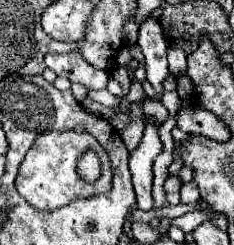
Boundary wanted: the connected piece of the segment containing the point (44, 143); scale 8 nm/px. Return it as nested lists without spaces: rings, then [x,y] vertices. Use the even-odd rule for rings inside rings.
[[[65,131],[65,133],[43,133],[41,137],[37,137],[37,141],[33,143],[33,147],[29,149],[29,153],[25,155],[21,167],[19,167],[19,175],[17,175],[17,191],[19,195],[35,209],[39,211],[55,211],[61,209],[65,205],[69,205],[75,199],[87,199],[93,195],[101,195],[107,193],[113,187],[113,169],[109,163],[109,155],[107,151],[99,145],[99,141],[89,135],[89,133],[73,133],[73,131]],[[83,149],[95,149],[101,157],[101,179],[95,185],[89,185],[85,181],[79,179],[77,171],[75,171],[75,161],[79,157],[79,153],[83,153]]]

